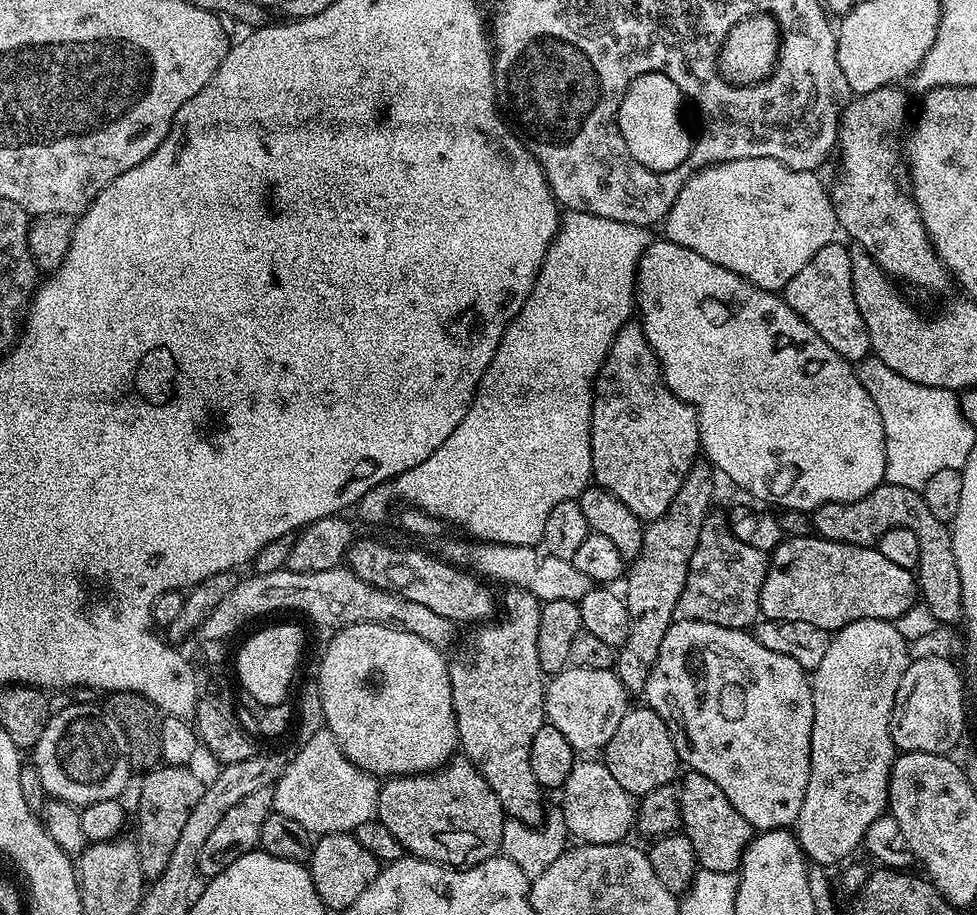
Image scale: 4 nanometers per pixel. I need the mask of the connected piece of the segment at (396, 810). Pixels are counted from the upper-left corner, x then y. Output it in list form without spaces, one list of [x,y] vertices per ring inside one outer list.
[[[453,758],[433,772],[417,772],[414,776],[385,779],[380,784],[376,816],[384,823],[386,830],[390,830],[394,838],[398,838],[405,853],[457,870],[472,868],[500,852],[502,826],[506,819],[502,802],[498,802],[498,794],[490,790],[490,782],[482,778],[482,774],[467,758]]]

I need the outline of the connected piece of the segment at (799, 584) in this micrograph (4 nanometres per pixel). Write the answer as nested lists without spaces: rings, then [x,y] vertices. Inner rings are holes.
[[[815,534],[781,539],[770,553],[766,578],[762,582],[760,614],[765,620],[810,622],[823,632],[835,634],[855,620],[887,620],[895,622],[914,607],[918,600],[916,576],[913,569],[903,568],[885,558],[879,547],[863,548],[857,544],[843,544],[823,540]]]

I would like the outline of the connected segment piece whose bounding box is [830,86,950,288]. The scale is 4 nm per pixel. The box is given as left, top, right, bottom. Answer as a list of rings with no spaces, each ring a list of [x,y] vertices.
[[[889,86],[870,90],[848,101],[838,125],[838,153],[840,152],[840,177],[830,184],[832,208],[836,211],[836,223],[848,231],[847,239],[865,248],[883,272],[893,281],[905,280],[916,288],[927,284],[949,283],[950,273],[938,258],[932,239],[924,228],[920,211],[911,191],[900,185],[900,164],[902,168],[902,136],[900,127],[908,116],[908,96],[900,86]]]

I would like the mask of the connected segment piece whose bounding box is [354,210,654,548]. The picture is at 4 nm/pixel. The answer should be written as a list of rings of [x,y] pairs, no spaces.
[[[565,211],[560,217],[560,228],[556,232],[552,243],[548,245],[548,253],[544,255],[544,261],[540,267],[538,278],[532,287],[532,293],[526,298],[522,310],[517,316],[513,316],[508,328],[502,334],[502,342],[486,370],[486,374],[480,379],[480,385],[476,387],[476,393],[472,395],[470,406],[454,429],[454,434],[426,458],[426,462],[418,462],[410,470],[398,474],[393,480],[385,484],[374,486],[354,506],[357,512],[368,524],[376,524],[388,512],[388,507],[395,500],[401,500],[401,505],[415,506],[424,512],[429,512],[441,522],[453,520],[461,524],[470,535],[476,536],[477,541],[490,544],[513,544],[514,546],[526,546],[527,548],[539,545],[544,539],[546,530],[546,518],[558,502],[576,500],[585,488],[589,487],[592,480],[592,394],[596,387],[596,375],[600,373],[600,367],[608,357],[610,346],[618,334],[618,330],[629,323],[634,312],[634,293],[636,292],[636,271],[640,265],[642,254],[652,245],[653,233],[643,224],[623,224],[614,222],[610,218],[595,216],[589,212]]]

